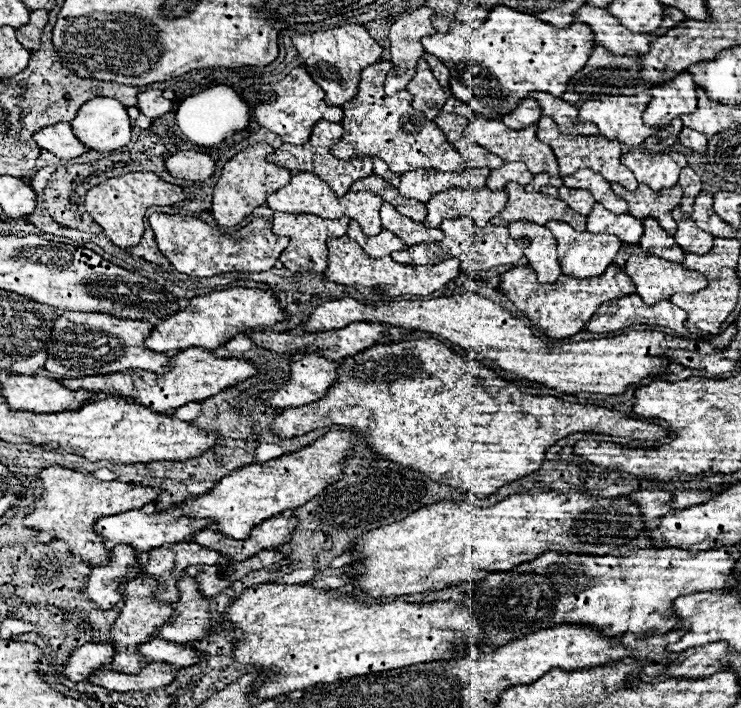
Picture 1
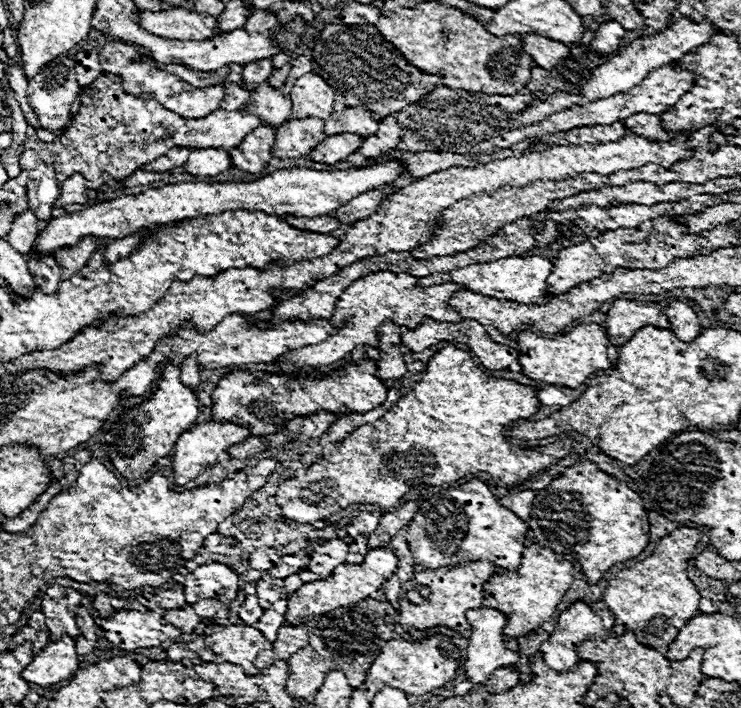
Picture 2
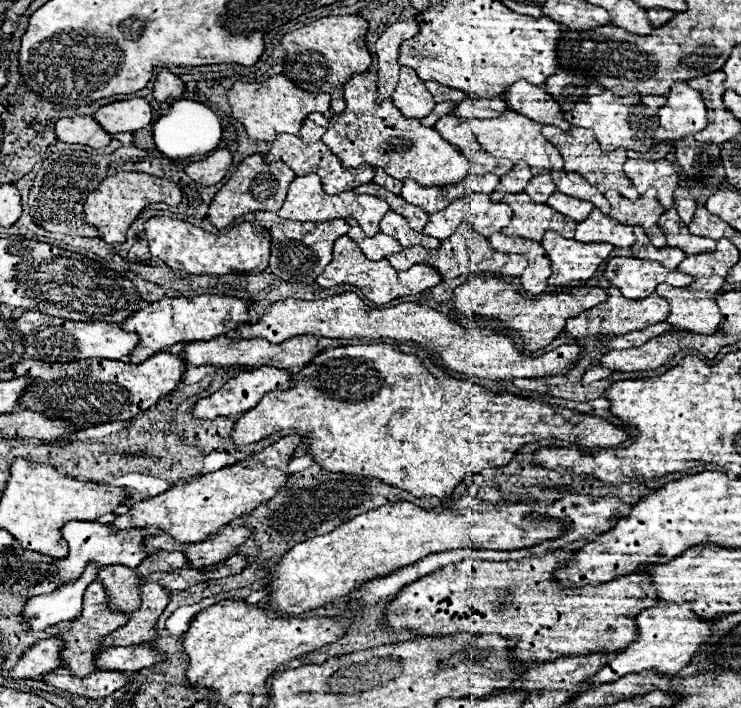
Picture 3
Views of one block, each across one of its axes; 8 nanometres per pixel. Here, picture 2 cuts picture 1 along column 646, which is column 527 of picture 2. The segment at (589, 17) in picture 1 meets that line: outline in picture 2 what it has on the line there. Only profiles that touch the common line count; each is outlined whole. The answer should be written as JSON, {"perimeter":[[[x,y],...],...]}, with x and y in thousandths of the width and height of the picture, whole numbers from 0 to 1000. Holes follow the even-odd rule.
{"perimeter":[[[707,48],[702,56],[707,59],[707,71],[729,96],[750,96],[769,76],[769,68],[764,62],[729,48]]]}

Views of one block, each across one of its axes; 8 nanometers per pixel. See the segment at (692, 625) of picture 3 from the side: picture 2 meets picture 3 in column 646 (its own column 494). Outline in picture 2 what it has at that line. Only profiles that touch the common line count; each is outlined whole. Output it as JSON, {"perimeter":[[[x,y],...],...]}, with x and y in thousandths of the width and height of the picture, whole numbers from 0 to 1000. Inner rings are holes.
{"perimeter":[[[637,859],[629,864],[629,873],[634,879],[634,910],[632,910],[632,924],[629,924],[629,955],[640,966],[650,966],[661,958],[661,952],[669,944],[677,941],[696,941],[702,932],[702,924],[694,918],[683,915],[683,898],[680,898],[680,884],[683,884],[683,870],[675,867],[672,862],[664,859]]]}

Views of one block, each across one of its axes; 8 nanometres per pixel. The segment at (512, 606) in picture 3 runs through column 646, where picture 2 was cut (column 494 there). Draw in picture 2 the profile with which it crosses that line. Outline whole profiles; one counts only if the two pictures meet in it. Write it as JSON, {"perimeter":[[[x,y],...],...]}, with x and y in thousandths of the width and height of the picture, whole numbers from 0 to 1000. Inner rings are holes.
{"perimeter":[[[718,768],[707,777],[704,794],[696,808],[672,805],[659,825],[653,825],[653,856],[669,859],[686,870],[686,884],[680,887],[680,898],[702,901],[710,898],[710,893],[718,893],[729,887],[734,879],[742,879],[748,873],[750,856],[756,853],[758,842],[769,831],[775,819],[777,802],[769,791],[756,791],[753,782],[742,774],[734,774],[729,768]]]}

